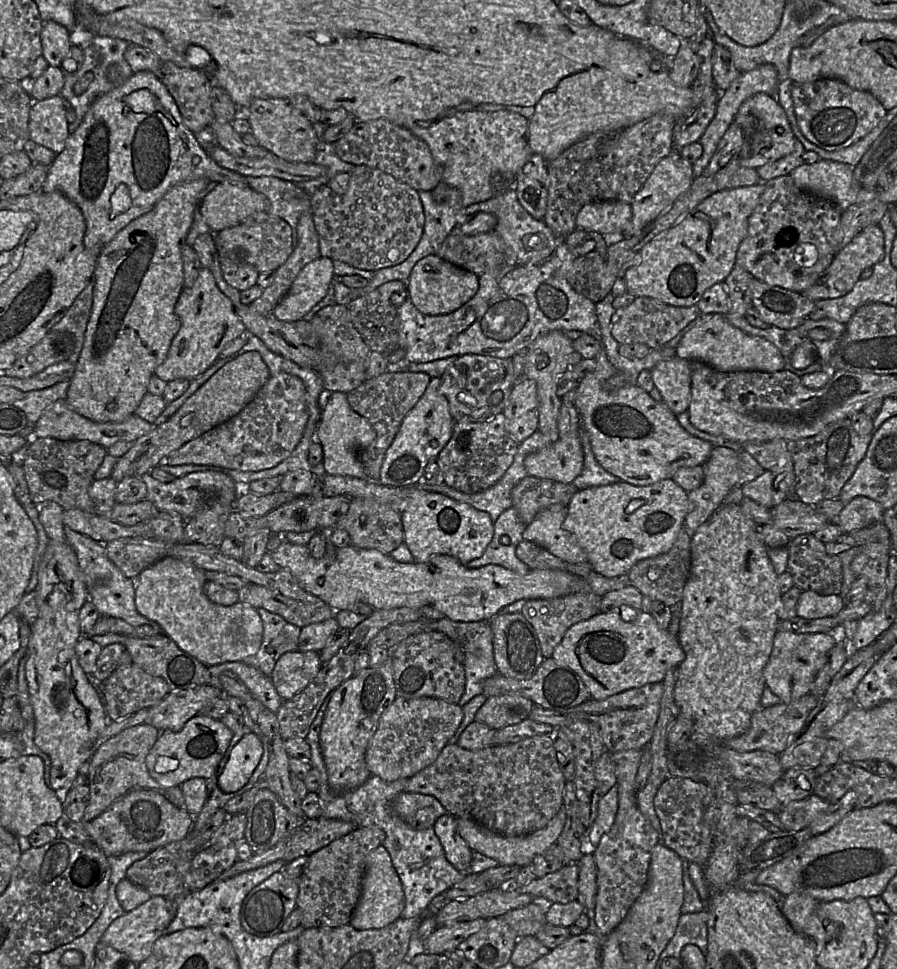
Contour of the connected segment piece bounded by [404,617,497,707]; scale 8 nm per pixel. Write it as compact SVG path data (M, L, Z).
M446 617L430 621L421 619L416 622L405 623L404 627L408 630L408 636L422 632L442 632L450 641L461 648L463 653L462 665L464 667L466 686L458 705L463 707L471 699L478 695L483 695L483 682L497 673L494 654L493 654L493 632L490 621L476 622L454 622Z

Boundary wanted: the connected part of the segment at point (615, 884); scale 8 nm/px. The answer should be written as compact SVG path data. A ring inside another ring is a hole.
M627 750L611 754L615 765L618 788L618 811L610 830L592 850L596 864L597 893L595 897L595 924L606 937L625 918L640 896L648 881L652 849L661 841L661 834L654 829L637 805L636 774L642 750Z

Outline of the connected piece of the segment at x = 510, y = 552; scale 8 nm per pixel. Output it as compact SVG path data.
M513 507L506 509L494 522L493 537L483 555L470 561L466 567L499 565L519 575L526 575L530 569L515 553L517 545L523 540L522 533L525 527Z

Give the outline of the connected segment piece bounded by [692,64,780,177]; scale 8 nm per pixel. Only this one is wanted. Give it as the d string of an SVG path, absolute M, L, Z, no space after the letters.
M763 64L751 71L740 73L734 81L732 81L729 88L721 92L716 103L714 117L699 140L703 147L703 152L701 156L692 163L694 177L698 177L703 174L716 150L718 142L729 125L734 121L734 117L741 104L749 97L758 93L764 93L775 98L775 93L778 89L779 83L780 81L778 79L776 67L772 64Z

